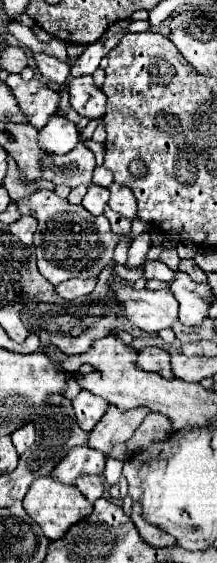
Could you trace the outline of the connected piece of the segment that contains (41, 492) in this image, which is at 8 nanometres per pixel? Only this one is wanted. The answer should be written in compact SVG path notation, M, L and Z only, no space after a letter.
M40 477L32 483L32 487L28 489L24 501L22 501L26 513L40 525L40 529L44 531L44 535L54 541L54 539L62 539L62 535L66 535L66 531L86 519L90 513L92 513L92 503L78 491L78 487L74 485L64 485L64 483L58 483L50 477Z

